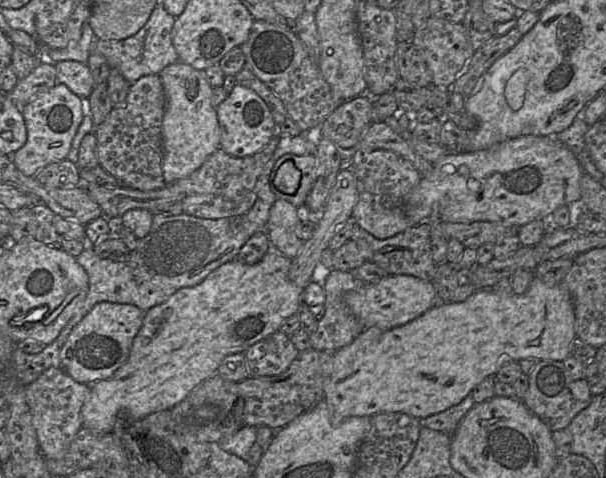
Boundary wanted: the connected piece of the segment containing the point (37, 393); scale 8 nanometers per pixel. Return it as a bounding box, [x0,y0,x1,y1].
[24,367,90,459]

